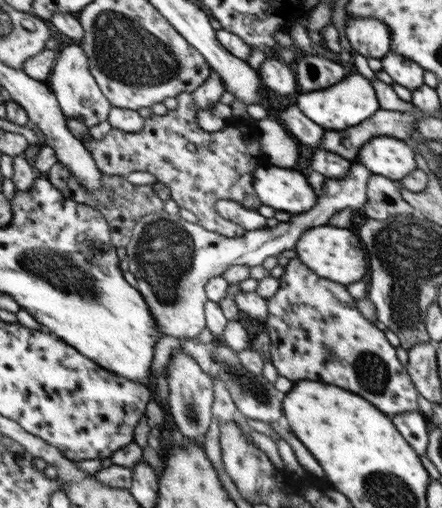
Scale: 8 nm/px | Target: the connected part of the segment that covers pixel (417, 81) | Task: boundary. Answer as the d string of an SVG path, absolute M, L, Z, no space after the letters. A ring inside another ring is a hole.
M391 49L387 55L381 58L383 71L386 71L395 83L413 91L421 88L424 69L417 62L393 52Z

